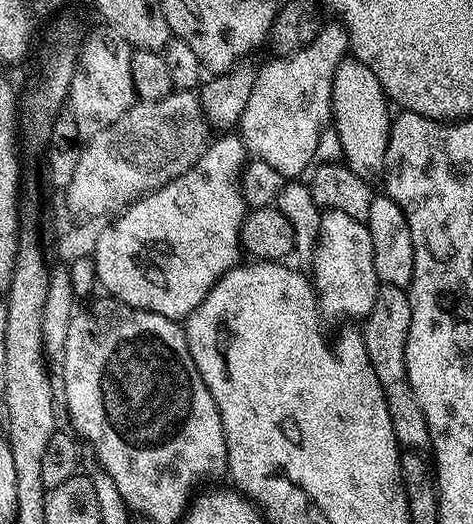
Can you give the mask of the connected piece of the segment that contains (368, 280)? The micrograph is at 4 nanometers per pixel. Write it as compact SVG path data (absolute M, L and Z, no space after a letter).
M326 210L319 228L319 242L315 244L315 258L309 266L309 277L324 318L365 319L373 307L373 299L377 299L381 284L374 266L373 242L366 224L345 215L345 211Z

